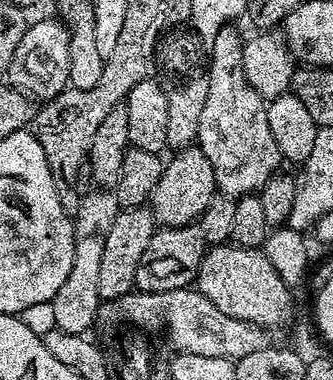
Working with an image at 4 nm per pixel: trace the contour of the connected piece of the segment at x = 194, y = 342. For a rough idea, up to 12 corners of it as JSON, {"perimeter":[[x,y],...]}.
{"perimeter":[[136,289],[100,322],[161,331],[174,352],[236,361],[270,332],[227,317],[203,293]]}

